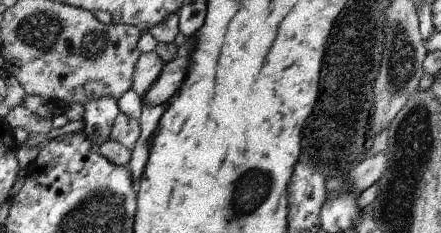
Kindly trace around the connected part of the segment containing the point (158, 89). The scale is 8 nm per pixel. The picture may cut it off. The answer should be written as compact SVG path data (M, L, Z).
M187 57L168 61L168 65L164 67L157 82L153 83L153 87L142 97L142 105L151 107L166 105L175 95L177 87L183 83L187 67L189 67Z

